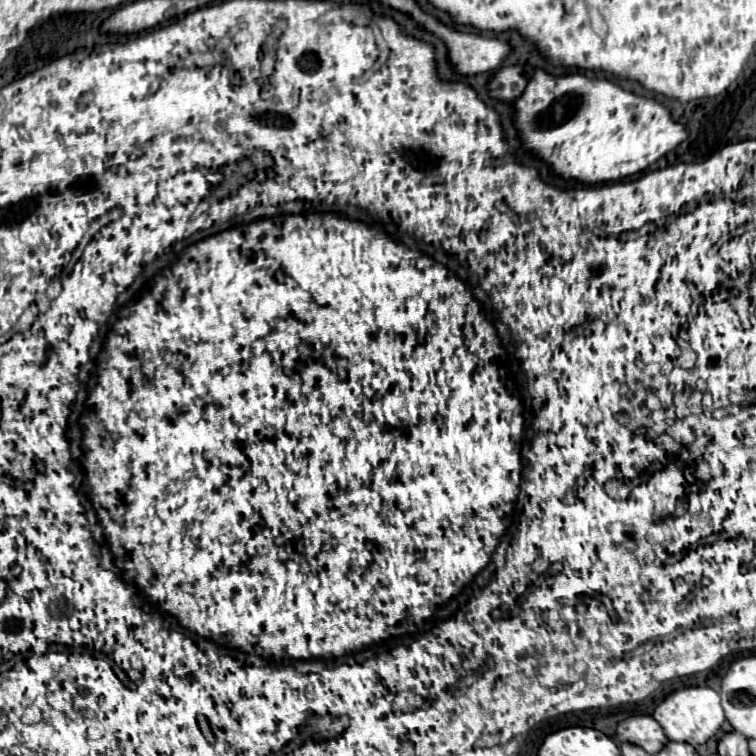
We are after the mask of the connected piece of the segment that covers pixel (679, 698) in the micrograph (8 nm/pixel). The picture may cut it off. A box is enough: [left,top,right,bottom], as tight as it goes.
[654,688,724,746]

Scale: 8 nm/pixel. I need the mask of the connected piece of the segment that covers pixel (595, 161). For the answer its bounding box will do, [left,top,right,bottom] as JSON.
[516,70,688,184]

